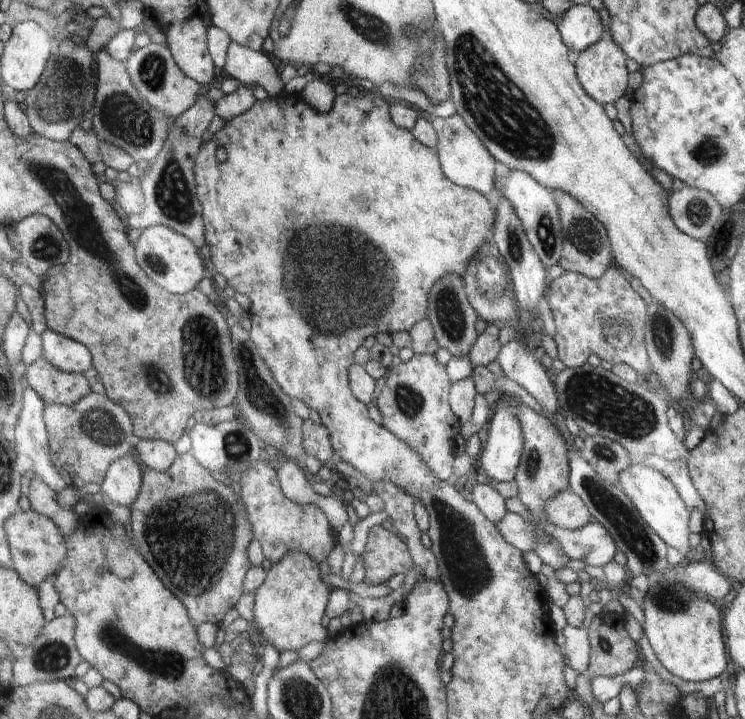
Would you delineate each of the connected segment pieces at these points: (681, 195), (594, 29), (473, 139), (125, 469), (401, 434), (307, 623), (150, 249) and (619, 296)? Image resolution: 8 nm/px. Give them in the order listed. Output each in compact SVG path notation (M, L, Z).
M684 186L678 192L672 192L671 197L671 216L676 220L676 227L679 228L683 234L690 235L691 238L700 238L700 241L710 236L714 224L718 222L722 214L722 208L715 196L710 192L699 190L690 186Z
M572 4L572 7L560 18L560 22L556 20L556 26L559 27L560 35L563 36L564 43L572 48L572 51L587 50L588 46L596 45L596 42L602 38L602 22L598 18L598 12L594 12L594 9L590 4Z
M416 108L416 111L418 116L426 118L432 124L437 134L439 163L442 164L443 174L447 176L447 179L460 187L476 190L484 196L496 188L495 184L498 179L496 178L495 158L483 146L479 136L467 126L463 118L460 118L457 113L450 118L438 118L421 108Z
M129 453L112 462L106 480L101 485L101 491L107 494L112 502L131 507L141 493L140 484L143 484L142 472L134 462L132 453Z
M415 354L408 362L389 367L388 374L384 388L376 398L376 408L382 414L381 427L412 446L439 478L447 480L452 474L454 450L458 444L454 442L457 419L455 412L450 412L450 392L444 390L451 388L444 366L438 364L434 356Z
M292 550L267 571L264 582L254 593L252 618L252 624L258 629L264 646L271 644L280 653L286 650L297 652L312 640L322 644L328 640L322 618L330 592L320 578L322 573L318 572L318 564L308 554Z
M150 226L140 233L136 244L136 258L148 278L172 294L191 293L204 278L204 264L192 240L166 226Z
M616 268L604 272L602 276L604 278L592 280L566 271L552 280L548 302L556 326L552 338L557 346L558 358L567 368L577 368L595 354L612 365L628 364L638 375L648 376L650 352L647 348L646 302L632 290L630 282Z

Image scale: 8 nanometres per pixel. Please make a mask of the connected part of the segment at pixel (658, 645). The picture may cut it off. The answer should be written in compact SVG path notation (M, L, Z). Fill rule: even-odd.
M663 585L659 589L652 586L642 602L644 610L644 634L660 664L679 678L688 682L702 682L716 678L728 666L722 630L720 630L720 612L710 604L710 600L692 592L688 586L674 586L670 590Z

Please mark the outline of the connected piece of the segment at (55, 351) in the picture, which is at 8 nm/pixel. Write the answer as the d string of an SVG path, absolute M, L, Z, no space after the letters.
M50 329L41 338L43 352L56 368L64 372L86 374L94 366L91 352L82 342Z

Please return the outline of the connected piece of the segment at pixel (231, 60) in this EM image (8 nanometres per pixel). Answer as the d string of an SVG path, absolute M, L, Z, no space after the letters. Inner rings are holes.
M231 41L228 46L223 72L225 76L239 80L242 85L264 88L271 98L275 98L284 90L281 74L266 52L257 52L238 42Z

